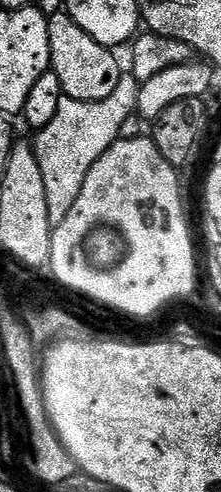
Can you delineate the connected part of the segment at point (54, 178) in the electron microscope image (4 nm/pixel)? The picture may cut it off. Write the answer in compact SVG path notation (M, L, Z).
M131 73L122 74L119 85L115 85L115 93L98 103L75 101L64 97L58 98L57 108L49 119L49 124L37 135L35 150L39 169L43 169L43 185L47 185L47 205L49 206L49 222L56 225L71 213L71 205L75 205L75 197L79 197L79 189L83 189L83 181L87 173L107 153L107 149L122 138L125 122L137 109L137 78Z

